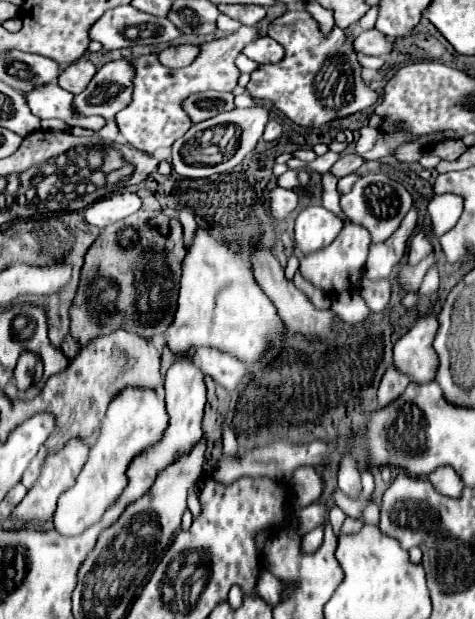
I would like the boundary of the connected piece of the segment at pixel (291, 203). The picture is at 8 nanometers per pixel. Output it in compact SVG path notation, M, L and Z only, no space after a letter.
M278 187L278 189L270 191L270 205L272 205L274 217L284 219L298 205L298 193Z

